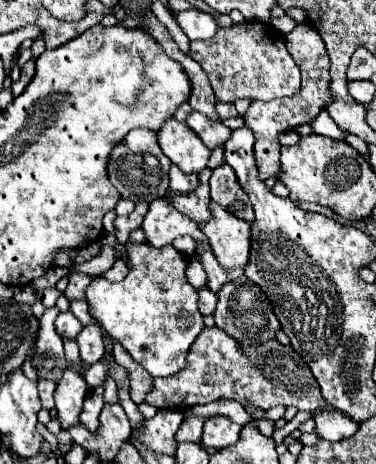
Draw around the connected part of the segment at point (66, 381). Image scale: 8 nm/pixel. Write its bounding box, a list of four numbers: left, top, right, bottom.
[54,369,88,429]

